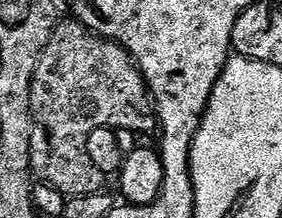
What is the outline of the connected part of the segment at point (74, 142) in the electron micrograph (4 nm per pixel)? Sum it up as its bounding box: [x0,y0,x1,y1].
[30,20,158,199]

